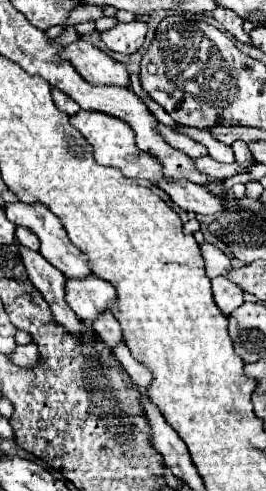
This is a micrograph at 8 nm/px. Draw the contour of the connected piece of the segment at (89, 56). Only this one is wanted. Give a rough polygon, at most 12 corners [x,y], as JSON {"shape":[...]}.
{"shape":[[77,39],[61,49],[91,85],[129,87],[123,63]]}

